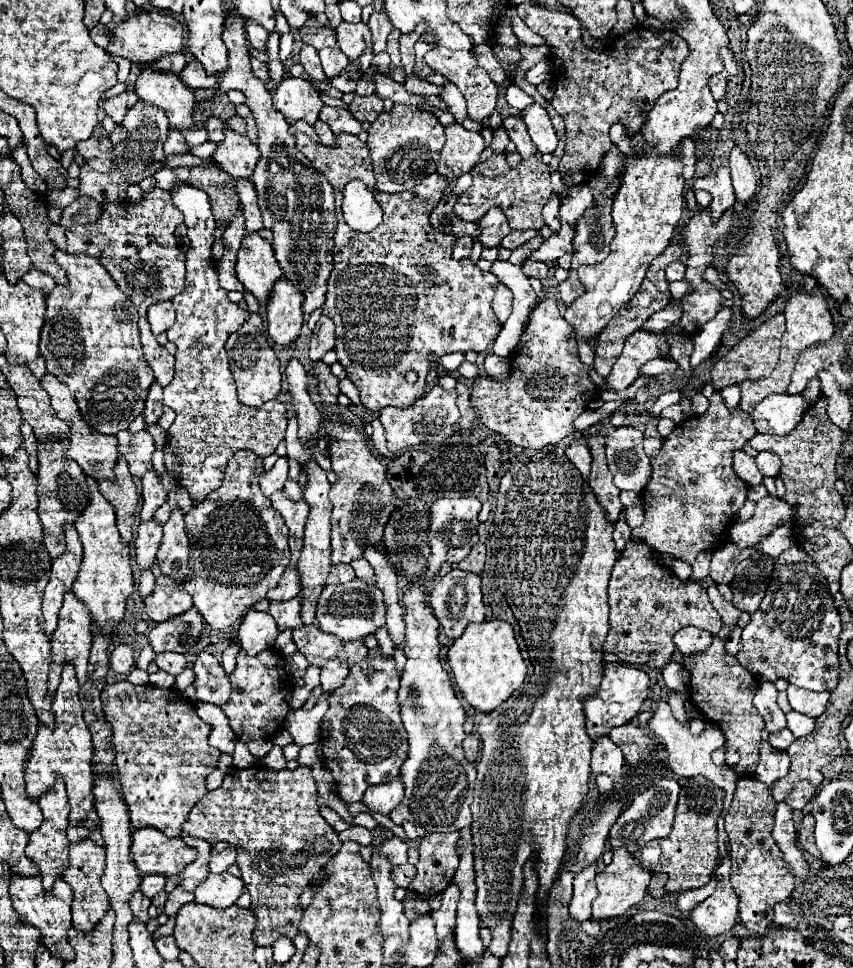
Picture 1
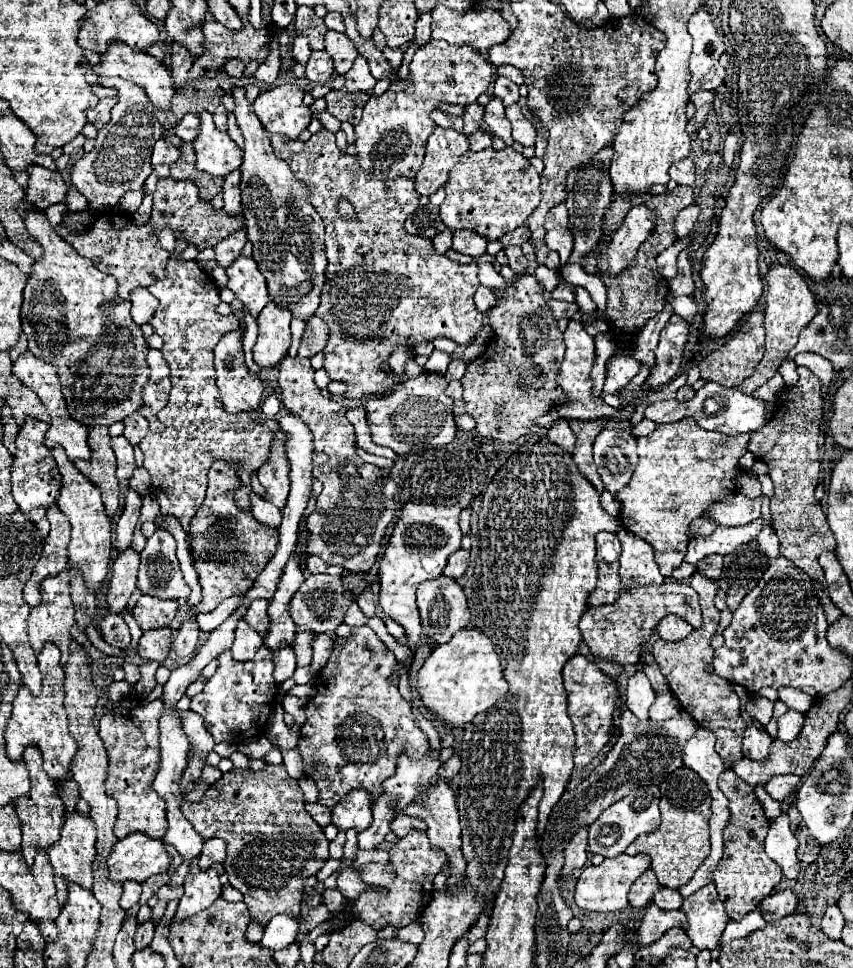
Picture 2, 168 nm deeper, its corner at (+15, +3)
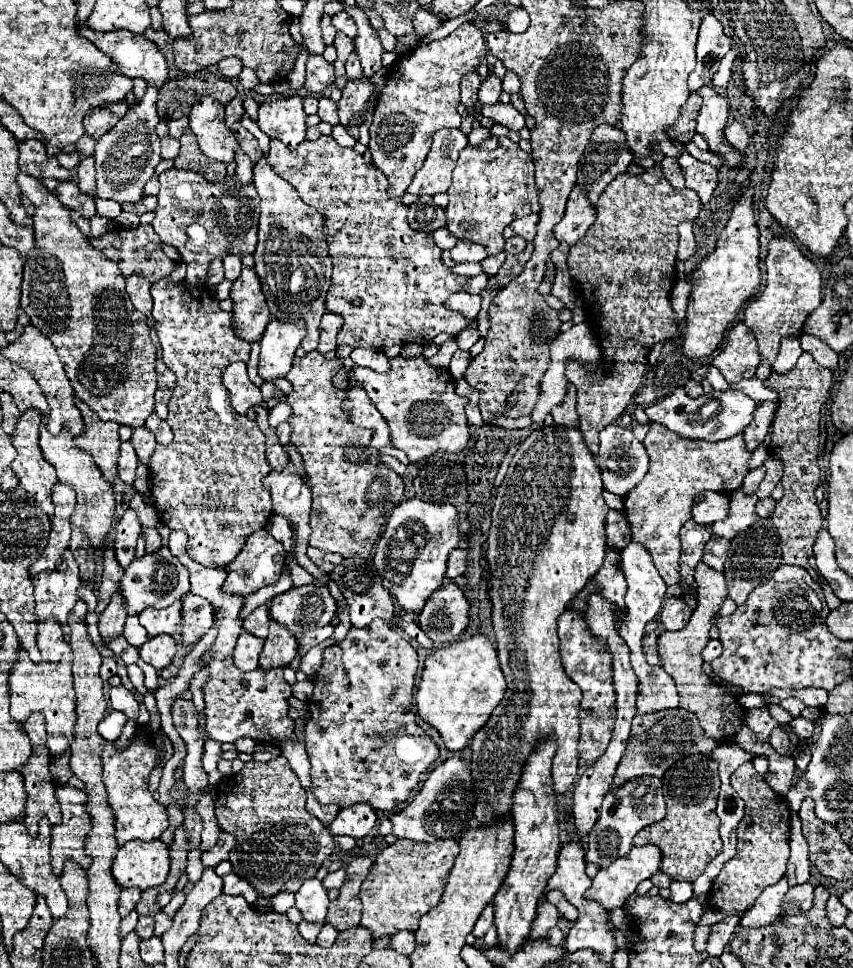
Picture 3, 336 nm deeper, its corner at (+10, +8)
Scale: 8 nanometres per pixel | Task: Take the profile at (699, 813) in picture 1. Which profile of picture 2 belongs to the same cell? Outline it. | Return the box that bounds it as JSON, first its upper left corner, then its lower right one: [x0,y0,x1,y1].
[629,767,711,889]

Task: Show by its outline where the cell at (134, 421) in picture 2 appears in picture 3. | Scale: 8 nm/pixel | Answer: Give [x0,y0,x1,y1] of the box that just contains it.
[130,426,156,466]

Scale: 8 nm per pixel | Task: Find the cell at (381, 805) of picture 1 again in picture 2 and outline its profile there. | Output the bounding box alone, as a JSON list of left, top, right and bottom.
[333,791,371,831]

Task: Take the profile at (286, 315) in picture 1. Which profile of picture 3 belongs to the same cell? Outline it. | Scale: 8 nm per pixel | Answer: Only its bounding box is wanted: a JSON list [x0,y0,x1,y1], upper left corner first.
[258,320,304,382]

